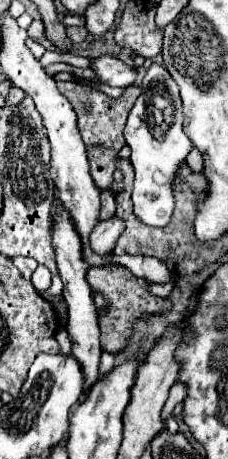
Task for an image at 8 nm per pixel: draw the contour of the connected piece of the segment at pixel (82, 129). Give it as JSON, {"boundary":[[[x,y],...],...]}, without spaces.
{"boundary":[[[57,81],[57,89],[71,101],[75,113],[77,113],[77,125],[79,125],[79,133],[83,137],[83,143],[87,145],[89,151],[89,171],[91,177],[95,181],[95,185],[99,189],[105,189],[107,185],[111,185],[113,181],[113,171],[115,171],[115,157],[119,153],[119,149],[125,145],[125,137],[123,137],[123,129],[127,123],[127,113],[131,111],[135,99],[139,97],[141,89],[131,85],[123,91],[123,95],[119,99],[109,99],[105,93],[97,91],[97,89],[89,89],[83,87],[79,83],[65,83],[65,81]]]}

